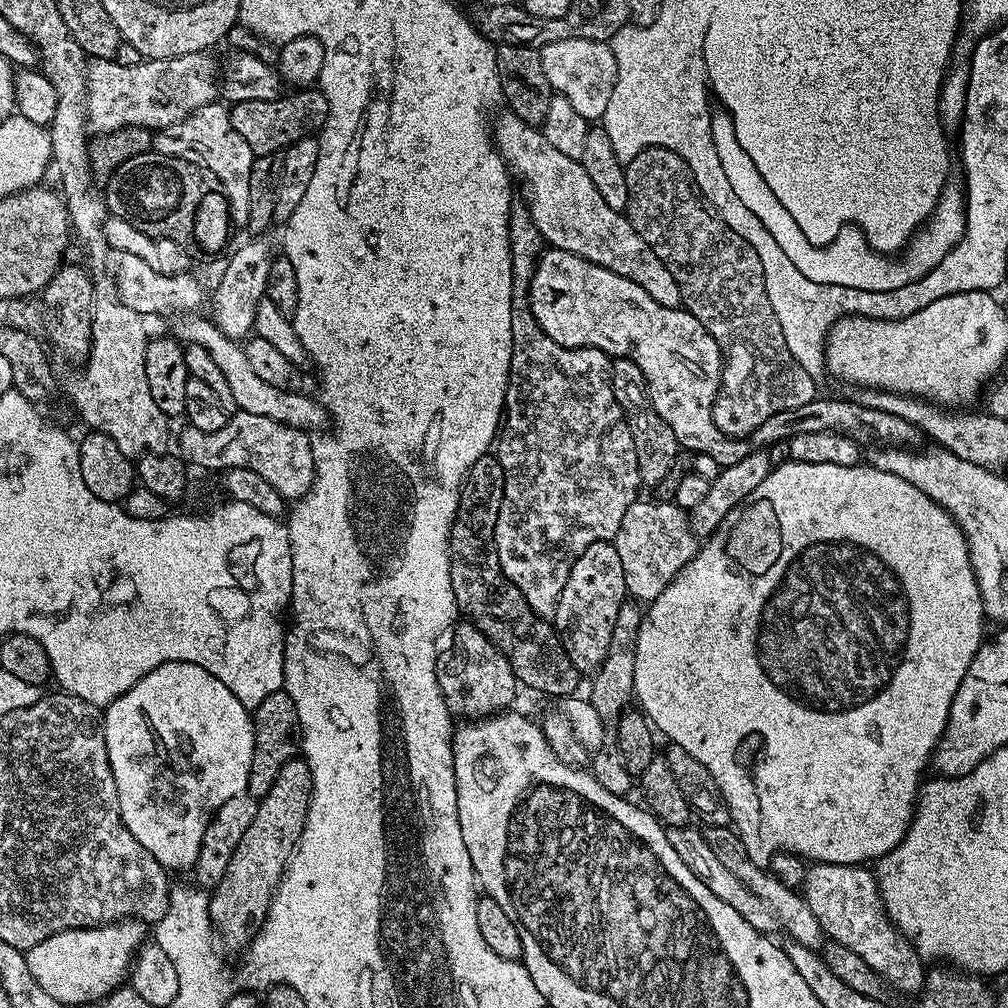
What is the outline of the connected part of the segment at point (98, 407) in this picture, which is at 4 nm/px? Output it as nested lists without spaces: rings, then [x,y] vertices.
[[[109,294],[105,300],[97,299],[92,310],[92,347],[86,357],[88,365],[68,388],[68,396],[77,414],[89,424],[87,427],[114,438],[118,450],[130,458],[163,453],[168,444],[170,417],[158,410],[154,397],[150,395],[150,385],[146,382],[146,346],[150,331],[144,324],[147,324],[145,317],[130,310],[130,306],[123,304],[115,295]]]

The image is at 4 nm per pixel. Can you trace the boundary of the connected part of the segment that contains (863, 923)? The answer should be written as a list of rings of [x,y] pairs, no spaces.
[[[813,863],[806,871],[802,885],[802,895],[818,918],[825,935],[831,942],[846,946],[884,979],[885,985],[896,992],[905,992],[908,998],[915,997],[924,990],[924,978],[926,975],[926,962],[916,952],[912,942],[901,934],[892,919],[886,914],[880,884],[876,881],[875,871],[871,867],[858,864],[818,864]]]

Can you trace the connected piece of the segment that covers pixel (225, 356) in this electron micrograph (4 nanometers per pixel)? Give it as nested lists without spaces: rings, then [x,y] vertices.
[[[180,314],[175,317],[176,320],[170,328],[171,335],[184,344],[197,344],[198,346],[206,346],[206,354],[210,354],[212,359],[218,366],[218,370],[222,370],[222,374],[226,374],[226,382],[230,382],[230,390],[234,394],[234,402],[239,411],[246,414],[262,414],[262,418],[274,418],[274,422],[282,422],[290,425],[291,428],[302,428],[305,430],[313,430],[312,428],[320,428],[325,423],[329,423],[330,417],[328,411],[324,409],[319,399],[303,396],[303,391],[297,390],[278,390],[274,386],[270,386],[264,381],[246,359],[243,347],[237,341],[231,340],[229,336],[222,334],[218,330],[218,326],[212,323],[207,317],[200,318],[198,314]]]

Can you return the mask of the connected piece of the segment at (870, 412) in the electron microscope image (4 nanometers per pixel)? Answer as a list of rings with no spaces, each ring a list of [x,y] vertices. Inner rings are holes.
[[[549,247],[541,251],[532,280],[528,283],[528,309],[534,314],[540,329],[562,346],[597,348],[610,358],[624,356],[627,360],[632,360],[634,366],[638,366],[638,370],[642,370],[644,375],[649,405],[658,414],[658,418],[662,418],[662,422],[666,422],[666,426],[674,430],[674,438],[680,443],[681,449],[688,451],[689,448],[689,453],[692,454],[706,454],[714,458],[721,468],[734,466],[734,462],[742,462],[742,458],[754,452],[765,451],[778,441],[791,440],[804,433],[837,432],[855,440],[861,446],[880,444],[876,446],[883,446],[888,450],[912,446],[918,439],[916,428],[904,418],[886,414],[884,410],[867,408],[855,399],[838,400],[823,396],[817,396],[806,406],[779,411],[762,422],[758,430],[750,436],[732,437],[722,434],[722,430],[714,426],[712,407],[720,389],[724,357],[720,354],[718,342],[714,342],[706,326],[702,326],[702,322],[698,322],[698,318],[694,318],[694,314],[690,314],[687,308],[662,306],[662,302],[654,302],[654,298],[650,298],[650,294],[646,294],[646,290],[638,286],[638,282],[630,282],[630,278],[622,278],[622,274],[614,274],[614,270],[606,270],[586,258],[578,258],[578,254],[570,254],[561,248]]]

